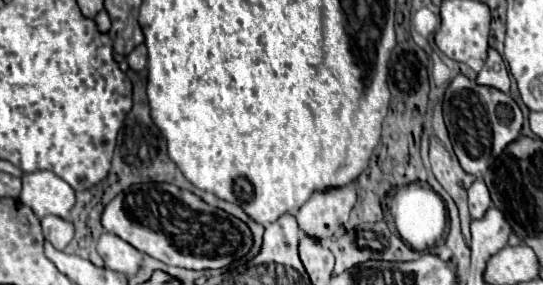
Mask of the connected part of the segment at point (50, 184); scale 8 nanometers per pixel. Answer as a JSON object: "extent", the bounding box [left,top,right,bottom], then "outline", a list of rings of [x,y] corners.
{"extent":[20,171,76,219],"outline":[[[52,171],[26,173],[22,177],[22,185],[20,201],[28,205],[38,219],[46,215],[66,219],[76,203],[74,189]]]}

